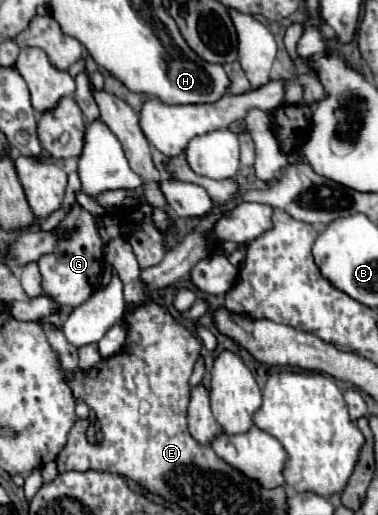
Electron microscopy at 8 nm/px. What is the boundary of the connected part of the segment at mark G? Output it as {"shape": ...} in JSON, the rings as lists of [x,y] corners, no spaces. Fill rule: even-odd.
{"shape":[[[74,205],[70,209],[68,217],[58,225],[60,235],[62,235],[62,231],[70,231],[70,237],[62,237],[58,241],[58,247],[54,253],[40,257],[38,267],[40,267],[42,279],[44,279],[44,283],[42,283],[44,293],[62,305],[60,313],[62,313],[62,319],[66,319],[74,307],[82,305],[94,293],[98,275],[102,271],[100,261],[104,261],[104,251],[102,251],[102,239],[98,235],[98,227],[96,227],[96,219],[80,205]]]}

